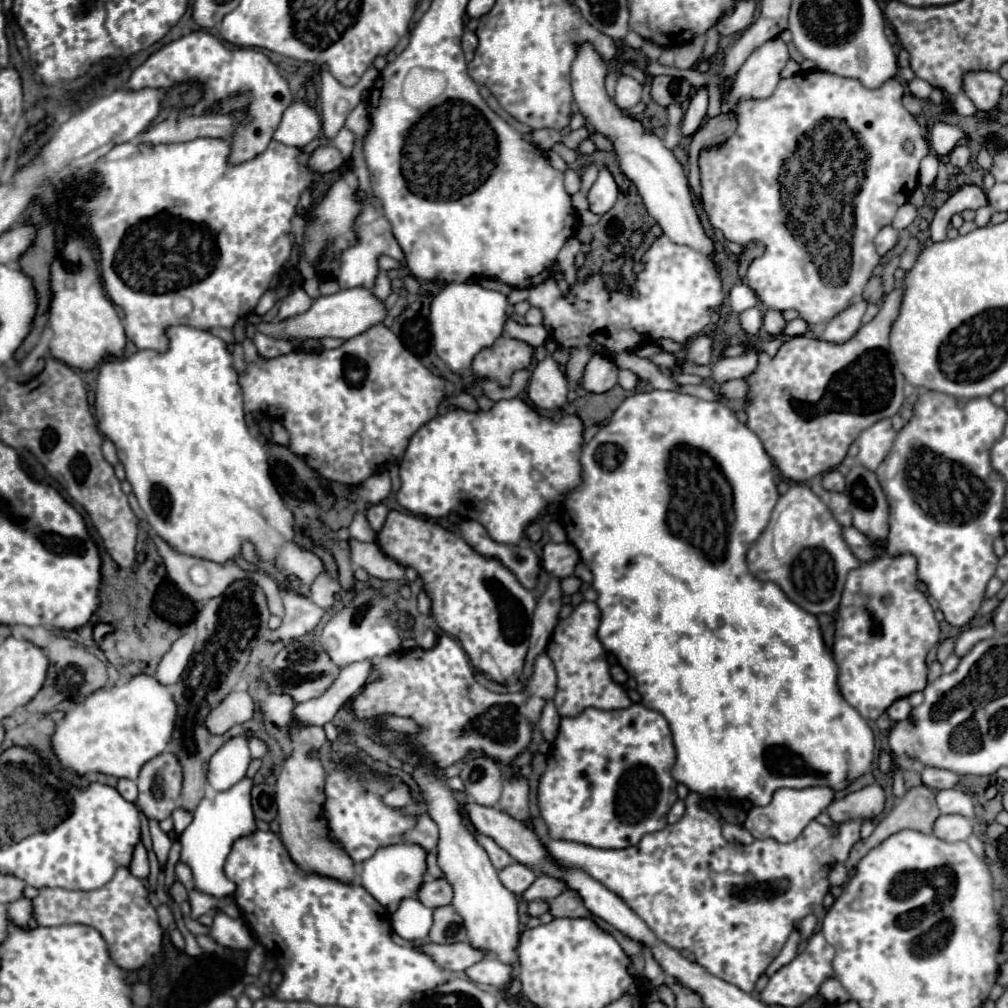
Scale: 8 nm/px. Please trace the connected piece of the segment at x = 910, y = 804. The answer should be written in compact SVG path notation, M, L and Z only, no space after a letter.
M925 785L909 789L903 799L877 823L875 831L853 845L849 859L845 861L847 869L853 869L873 847L877 847L881 841L885 841L889 835L903 831L903 829L915 829L921 833L931 833L933 823L939 817L939 807L935 805L935 791L931 791Z

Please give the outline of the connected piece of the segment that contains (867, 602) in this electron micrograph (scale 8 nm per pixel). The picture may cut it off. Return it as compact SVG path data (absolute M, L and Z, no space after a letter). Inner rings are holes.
M883 555L847 575L835 621L833 659L839 667L843 697L865 719L879 719L893 701L927 685L925 657L939 643L941 629L931 605L917 589L915 571L915 557Z

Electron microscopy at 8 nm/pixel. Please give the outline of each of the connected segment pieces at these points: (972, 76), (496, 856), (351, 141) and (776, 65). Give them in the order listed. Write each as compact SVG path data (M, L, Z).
M979 71L967 73L963 81L963 91L975 103L975 107L987 115L995 113L1003 101L1005 81L997 73Z
M473 831L473 833L475 833L475 837L477 837L477 841L481 843L481 847L487 851L487 855L489 855L491 863L495 865L495 869L505 869L507 865L513 863L513 857L511 857L505 849L501 849L495 841L491 841L491 837L481 835L481 833L477 833L477 831Z
M343 127L339 133L337 133L337 137L335 137L335 147L345 155L345 159L347 157L351 157L351 151L353 151L353 147L355 147L355 133L351 131L351 129L347 129L347 127Z
M779 37L755 49L735 75L729 89L729 97L733 97L731 103L741 99L767 99L775 91L787 59L787 45Z

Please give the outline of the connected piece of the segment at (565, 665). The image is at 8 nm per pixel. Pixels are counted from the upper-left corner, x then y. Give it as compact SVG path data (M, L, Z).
M581 603L579 607L575 607L575 611L567 617L561 619L553 631L553 637L549 641L547 647L547 655L553 659L555 669L557 669L557 695L555 695L555 705L559 709L559 713L563 717L575 717L579 715L583 709L587 707L595 707L595 709L627 709L631 705L631 699L627 695L627 691L617 685L611 675L609 675L609 663L607 663L607 651L603 649L601 641L597 639L597 627L599 627L599 607L595 603Z

